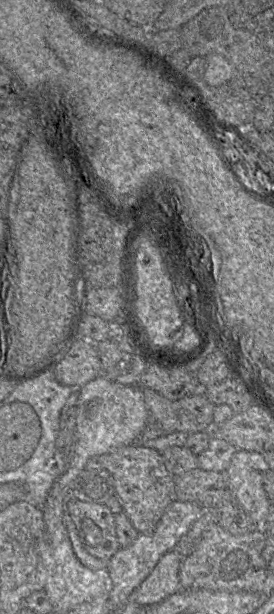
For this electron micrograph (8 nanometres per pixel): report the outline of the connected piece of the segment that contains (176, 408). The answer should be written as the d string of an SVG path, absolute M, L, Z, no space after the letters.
M142 388L144 401L148 410L146 425L136 443L142 444L160 436L173 432L184 432L187 434L208 431L213 427L214 404L205 394L192 394L181 399L172 401L162 396L151 388Z

